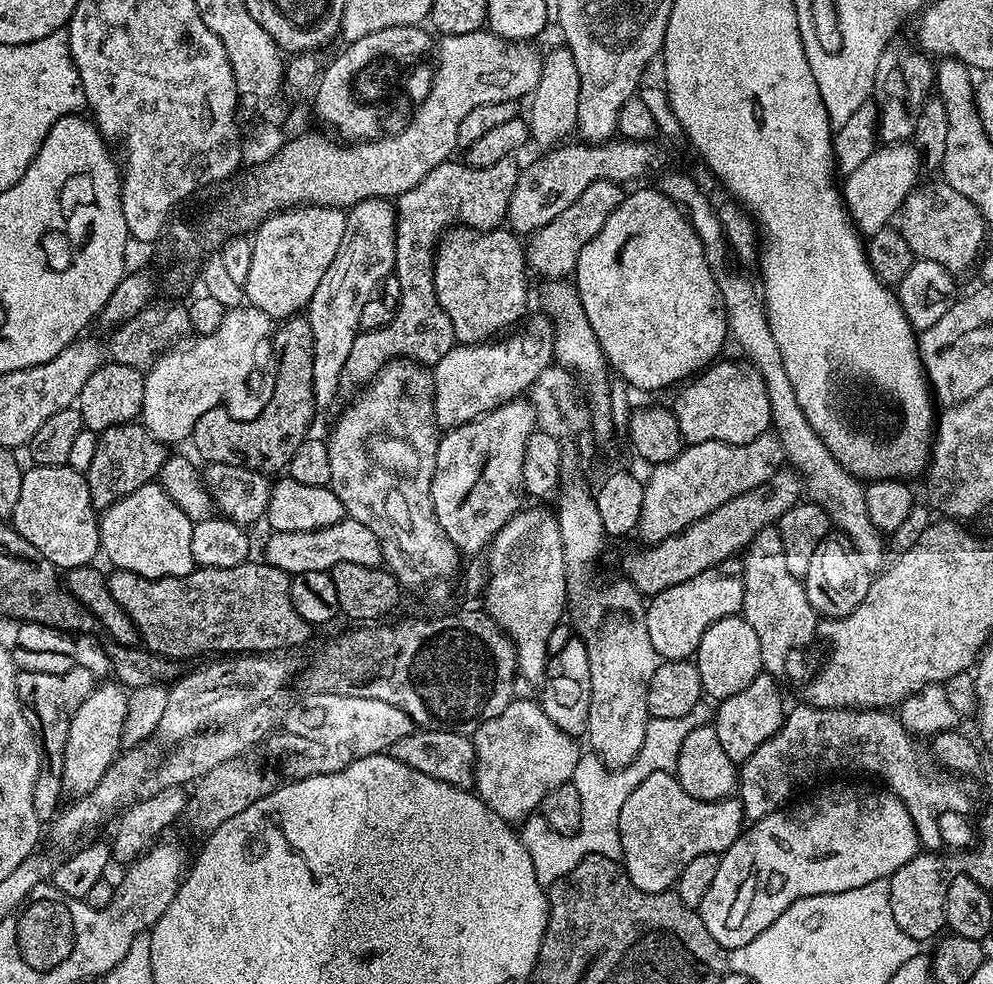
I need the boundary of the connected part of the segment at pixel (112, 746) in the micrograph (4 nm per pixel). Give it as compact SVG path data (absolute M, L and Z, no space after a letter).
M108 682L97 683L86 702L74 710L74 718L70 718L66 750L62 758L62 790L69 801L81 800L90 794L90 790L102 782L102 774L110 770L122 751L122 726L126 723L128 692L119 682L104 683Z

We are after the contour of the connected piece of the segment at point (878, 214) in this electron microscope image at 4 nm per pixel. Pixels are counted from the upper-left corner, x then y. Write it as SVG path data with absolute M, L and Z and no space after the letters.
M915 143L884 144L877 147L870 158L866 158L866 162L854 170L854 174L846 177L842 184L844 207L848 209L848 217L852 219L857 232L870 237L897 219L904 199L917 187L920 168L922 157Z

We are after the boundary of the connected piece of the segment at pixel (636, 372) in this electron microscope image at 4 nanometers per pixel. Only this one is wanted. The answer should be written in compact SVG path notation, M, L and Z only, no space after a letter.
M655 187L640 188L637 192L629 191L625 195L623 202L614 210L614 214L610 214L610 218L606 218L602 230L598 230L598 234L594 234L594 238L590 238L590 242L586 242L576 263L574 283L580 295L582 310L586 310L586 318L590 318L590 326L598 338L609 369L623 380L629 389L641 388L644 392L656 392L659 388L670 387L671 384L679 385L709 367L721 355L719 352L724 348L724 340L726 344L729 339L728 318L724 314L724 303L720 300L720 291L712 276L712 268L708 265L707 258L704 257L702 242L696 231L692 229L692 223L688 221L688 217L680 205L663 196Z

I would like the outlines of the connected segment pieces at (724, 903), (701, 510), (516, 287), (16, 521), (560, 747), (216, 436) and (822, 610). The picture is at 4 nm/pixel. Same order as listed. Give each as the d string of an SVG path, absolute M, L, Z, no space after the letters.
M828 788L825 792L820 792L817 796L802 801L801 804L794 804L781 808L779 812L772 812L766 818L745 827L736 841L720 856L717 876L714 877L713 884L706 890L706 895L702 898L698 911L703 919L703 924L710 932L710 936L730 952L741 948L747 942L752 942L762 930L766 930L767 926L772 925L786 909L801 898L858 890L858 886L866 886L870 882L878 882L879 880L888 880L921 851L922 845L916 833L914 822L910 818L910 810L906 810L906 806L893 792L887 790L875 792L872 788Z
M771 430L745 444L727 444L726 442L688 444L681 448L678 455L670 462L655 465L649 471L652 473L646 476L638 536L641 536L644 539L643 543L648 546L662 542L666 538L686 530L694 522L706 518L706 514L718 510L718 506L730 502L730 498L738 498L738 494L768 483L768 479L774 473L781 471L784 463L782 442L778 442L776 433Z
M463 226L449 228L436 245L434 290L450 326L454 326L456 344L483 344L519 325L529 311L526 274L525 245L507 227L488 232Z
M32 466L27 469L22 478L22 490L18 497L18 506L14 506L14 514L10 521L13 528L34 550L38 550L57 569L67 570L83 564L92 564L97 552L101 551L100 526L97 509L92 507L88 478L83 472L75 472L73 468L58 466Z
M513 698L502 714L482 722L470 739L476 755L474 791L498 818L509 822L525 821L550 790L569 783L582 753L579 743L550 722L535 699Z
M307 315L289 316L275 329L274 367L274 394L270 394L270 402L266 402L262 414L253 420L238 420L225 414L217 424L209 426L205 436L195 437L201 461L242 466L265 474L287 469L294 450L309 435L312 415L318 412L314 398L314 330L310 330Z
M829 534L814 550L814 559L810 562L810 570L802 577L806 598L810 598L810 606L824 618L848 616L866 598L866 590L870 590L874 579L873 573L862 562L862 554L850 542L850 538L839 534Z

